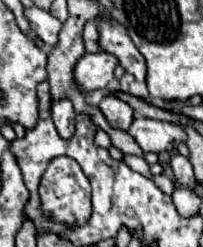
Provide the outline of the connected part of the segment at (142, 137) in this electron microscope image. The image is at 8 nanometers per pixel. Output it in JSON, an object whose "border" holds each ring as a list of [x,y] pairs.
{"border":[[[136,118],[128,128],[128,134],[136,140],[144,154],[160,154],[162,150],[172,150],[180,142],[186,142],[186,132],[178,124],[158,122],[150,118]]]}

